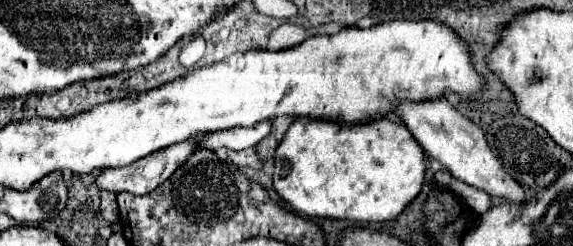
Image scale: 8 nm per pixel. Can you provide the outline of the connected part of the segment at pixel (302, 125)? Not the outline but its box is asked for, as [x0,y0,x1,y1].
[274,118,424,222]

